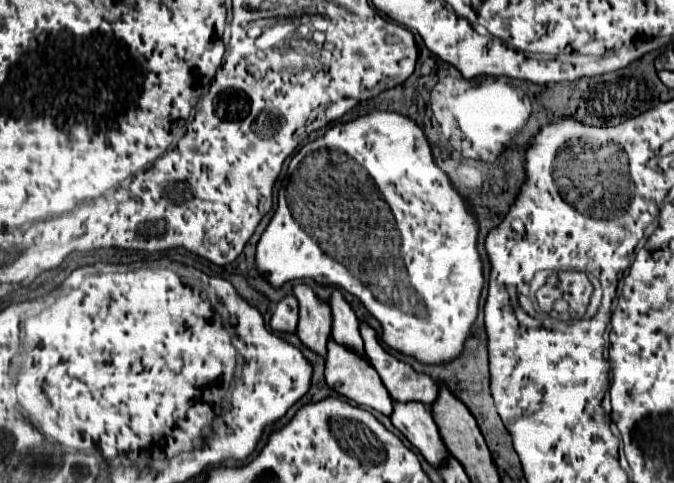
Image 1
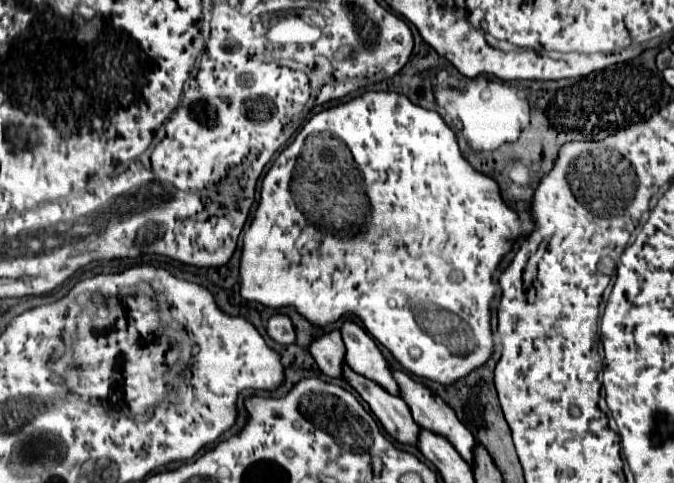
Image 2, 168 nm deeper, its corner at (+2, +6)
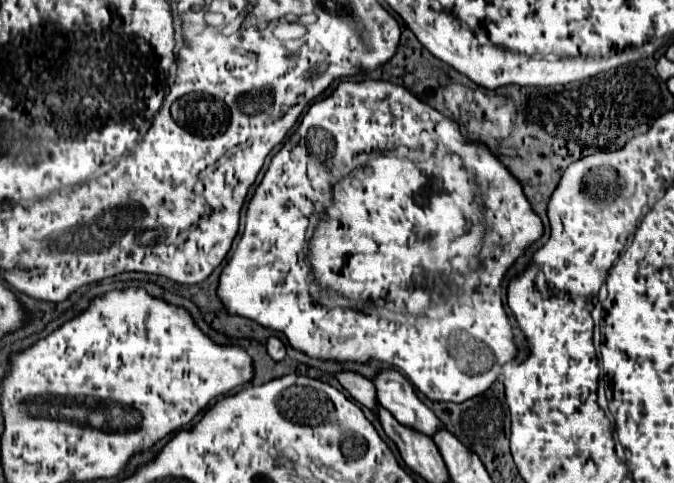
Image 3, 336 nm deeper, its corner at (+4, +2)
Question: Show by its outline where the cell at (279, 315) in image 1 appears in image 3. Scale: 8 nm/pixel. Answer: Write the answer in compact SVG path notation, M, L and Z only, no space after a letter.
M270 336L270 338L268 338L266 350L268 350L268 356L270 356L274 362L284 360L284 356L286 356L286 346L284 346L282 340L276 338L276 336Z

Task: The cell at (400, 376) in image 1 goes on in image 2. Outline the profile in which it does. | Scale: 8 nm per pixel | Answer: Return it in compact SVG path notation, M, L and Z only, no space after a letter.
M392 368L392 376L394 376L396 384L400 384L400 398L406 400L406 404L408 404L408 408L410 408L410 412L412 412L412 418L414 418L422 428L428 428L428 430L432 430L432 432L436 432L436 434L448 438L448 440L452 442L452 446L460 452L460 456L462 456L468 464L472 464L472 448L474 448L476 440L474 440L474 436L468 432L468 428L456 418L456 414L452 412L452 408L448 408L448 404L444 404L444 400L442 400L440 396L436 396L428 386L424 386L422 382L418 382L416 378L412 378L410 374L398 372L398 370Z

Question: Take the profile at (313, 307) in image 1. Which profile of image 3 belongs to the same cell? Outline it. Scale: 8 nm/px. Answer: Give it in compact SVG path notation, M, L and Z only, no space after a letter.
M342 372L336 376L338 382L350 392L352 398L356 398L360 404L364 404L366 408L372 410L372 414L378 416L378 394L376 394L376 388L372 384L372 380L356 374L356 372Z

